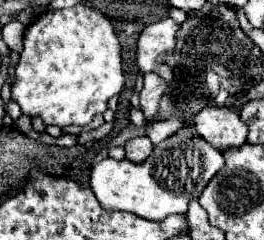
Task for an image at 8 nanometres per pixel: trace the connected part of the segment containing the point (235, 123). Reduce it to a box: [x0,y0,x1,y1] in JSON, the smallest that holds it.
[194,104,248,150]

